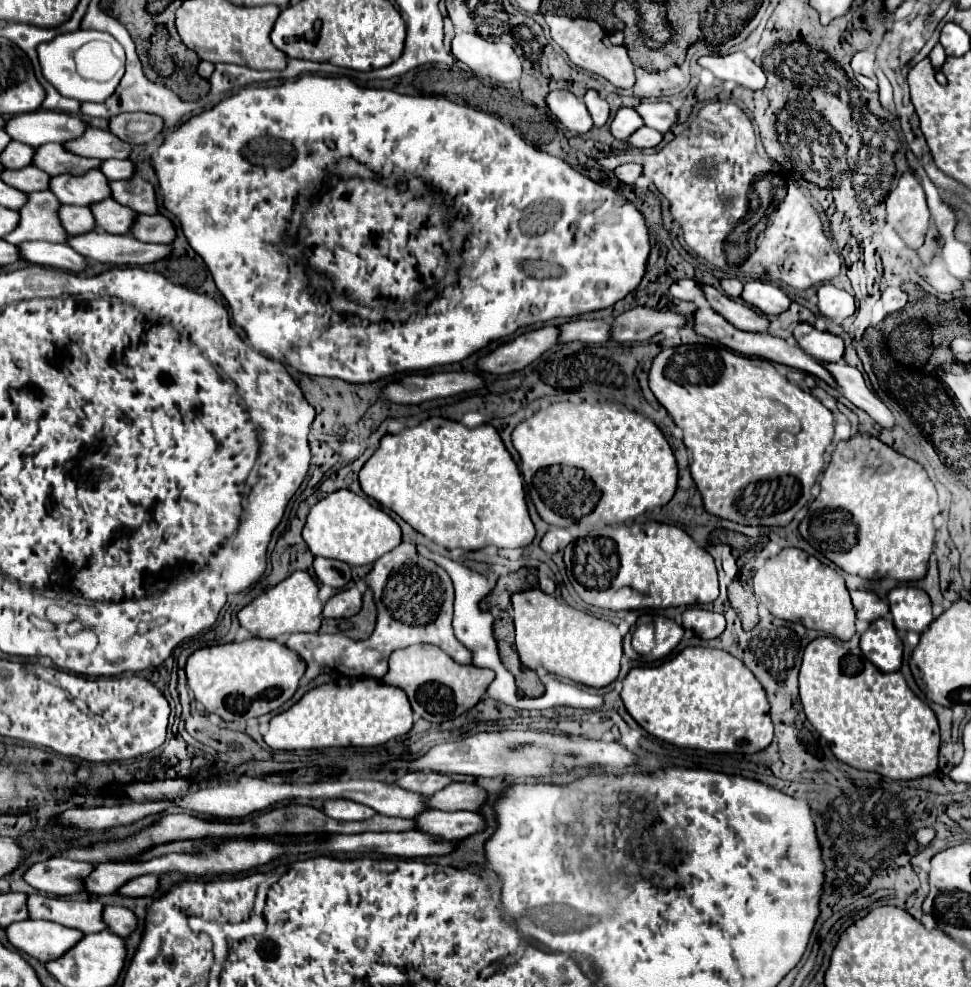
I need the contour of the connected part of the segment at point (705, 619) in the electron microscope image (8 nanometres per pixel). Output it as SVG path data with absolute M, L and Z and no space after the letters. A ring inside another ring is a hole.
M688 608L682 614L682 626L692 630L698 638L710 640L718 638L726 628L726 620L718 612L710 612L704 608Z

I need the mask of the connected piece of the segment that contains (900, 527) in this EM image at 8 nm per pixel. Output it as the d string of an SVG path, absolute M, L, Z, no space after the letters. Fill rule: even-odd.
M856 434L854 438L836 444L832 460L820 482L820 494L810 504L808 514L800 522L798 530L812 548L822 552L830 562L834 562L848 574L868 580L880 580L886 576L896 580L920 580L926 574L928 558L932 554L932 518L938 512L940 508L936 488L930 482L922 464L902 456L874 436Z

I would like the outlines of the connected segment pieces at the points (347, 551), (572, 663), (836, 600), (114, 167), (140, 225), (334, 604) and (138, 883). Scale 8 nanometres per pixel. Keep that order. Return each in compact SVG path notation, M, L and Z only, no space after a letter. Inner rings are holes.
M336 490L316 502L308 512L302 536L314 556L342 560L350 566L372 564L386 552L394 550L402 540L400 526L386 512L350 490Z
M542 590L516 592L512 596L512 618L516 626L516 650L522 664L530 670L544 666L552 674L592 688L602 688L616 680L622 658L622 636L612 622L560 604Z
M784 548L778 556L766 560L766 564L752 574L752 588L758 598L774 616L798 622L806 628L832 634L840 640L854 636L854 606L844 586L844 578L830 566L822 564L814 556L798 548Z
M106 160L102 162L102 172L110 180L128 180L136 174L136 166L130 160Z
M162 214L154 216L138 216L132 236L136 236L142 242L156 242L156 244L172 244L176 240L176 228L170 218Z
M348 588L334 594L322 610L324 618L350 618L362 608L362 594L358 588Z
M142 876L142 878L134 878L130 882L126 882L126 886L122 886L122 890L118 890L124 896L152 896L156 894L156 890L160 888L158 876Z

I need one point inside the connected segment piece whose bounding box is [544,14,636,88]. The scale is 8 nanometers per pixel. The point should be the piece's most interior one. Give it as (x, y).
(586, 44)

